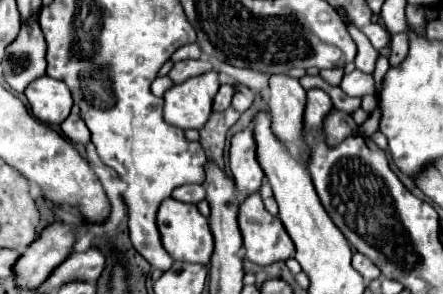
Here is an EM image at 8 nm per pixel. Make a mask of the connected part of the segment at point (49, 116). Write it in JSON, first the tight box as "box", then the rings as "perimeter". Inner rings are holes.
{"box":[25,75,73,125],"perimeter":[[[43,75],[41,79],[35,79],[25,89],[25,97],[29,101],[31,113],[49,125],[59,125],[67,119],[73,99],[63,81],[57,81],[49,75]]]}

